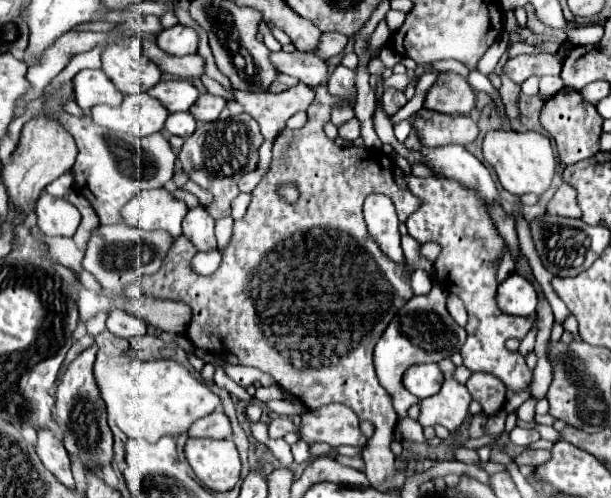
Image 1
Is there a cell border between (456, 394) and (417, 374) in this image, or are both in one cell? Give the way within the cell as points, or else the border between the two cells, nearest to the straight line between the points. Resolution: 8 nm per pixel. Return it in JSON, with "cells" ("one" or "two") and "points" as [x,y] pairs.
{"cells":"two","points":[[420,401],[432,395],[437,395],[444,384],[445,373],[440,365],[438,365],[438,362]]}

